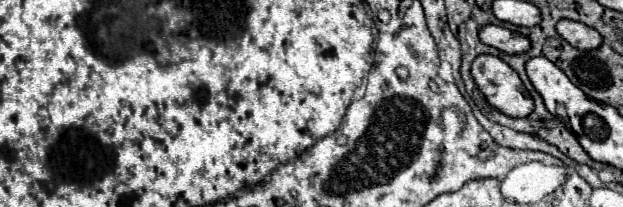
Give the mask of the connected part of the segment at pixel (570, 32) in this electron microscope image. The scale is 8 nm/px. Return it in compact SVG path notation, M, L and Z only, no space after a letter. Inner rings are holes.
M560 20L556 24L556 30L562 38L566 38L568 44L572 44L578 50L596 50L602 44L602 36L594 28L582 24L582 22Z

